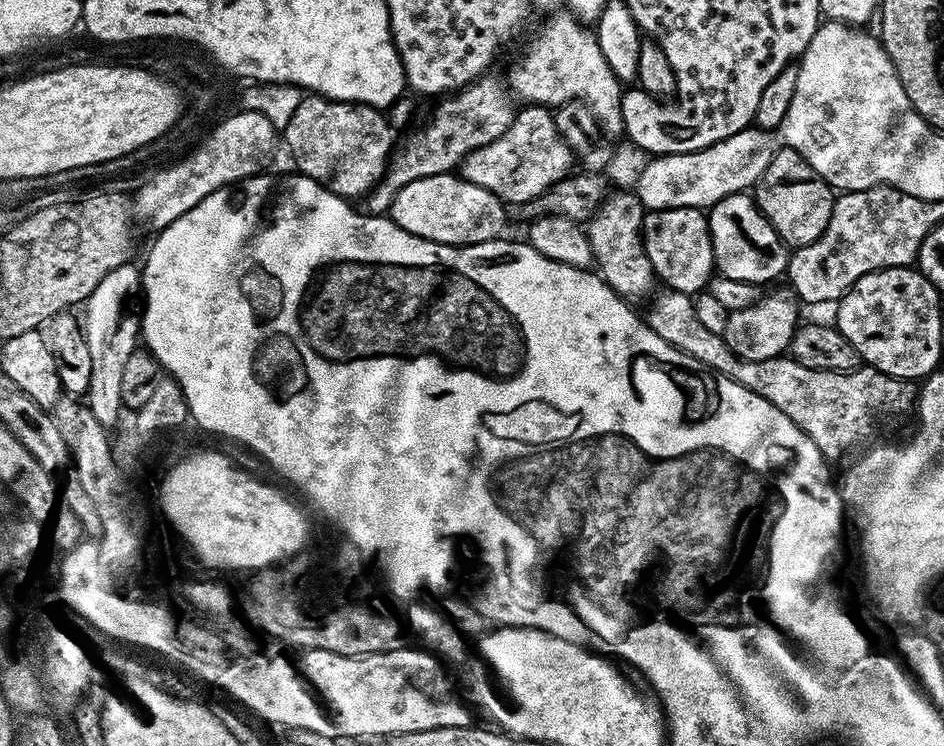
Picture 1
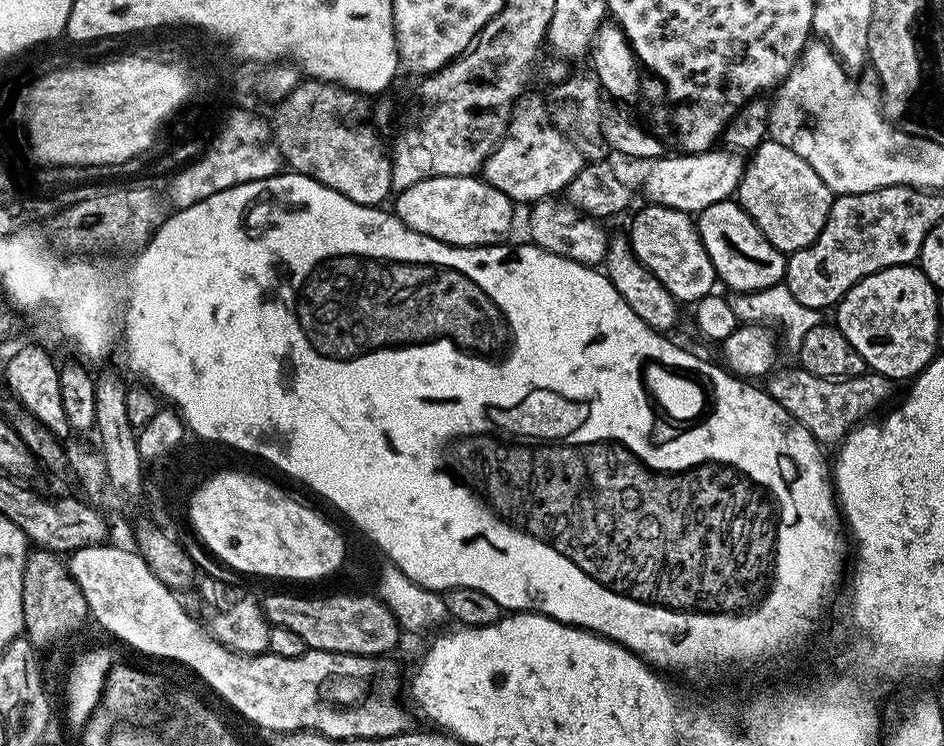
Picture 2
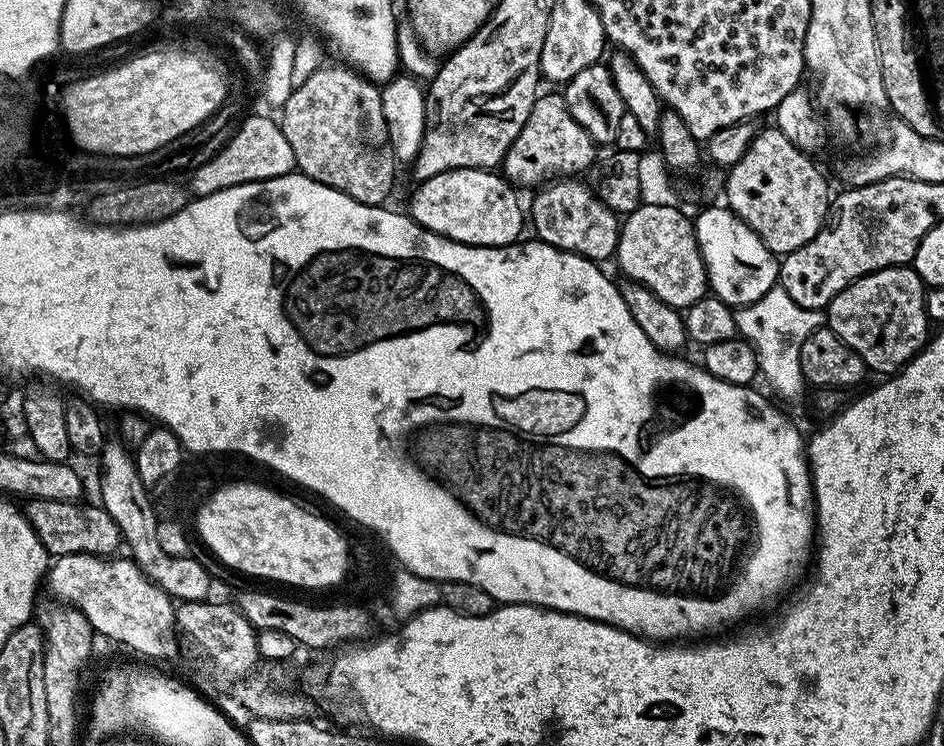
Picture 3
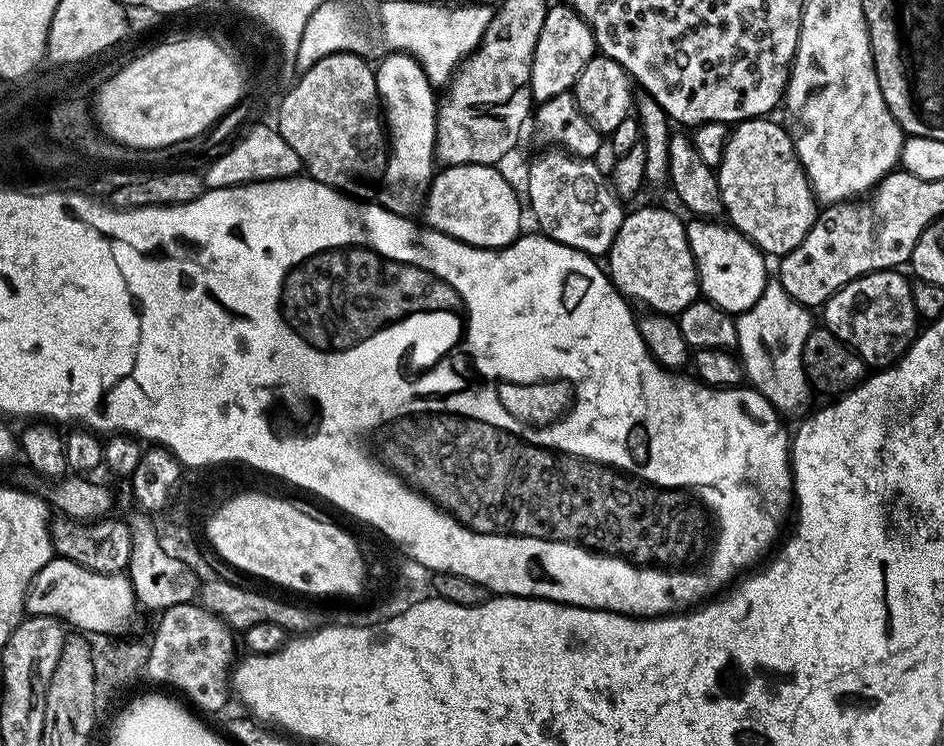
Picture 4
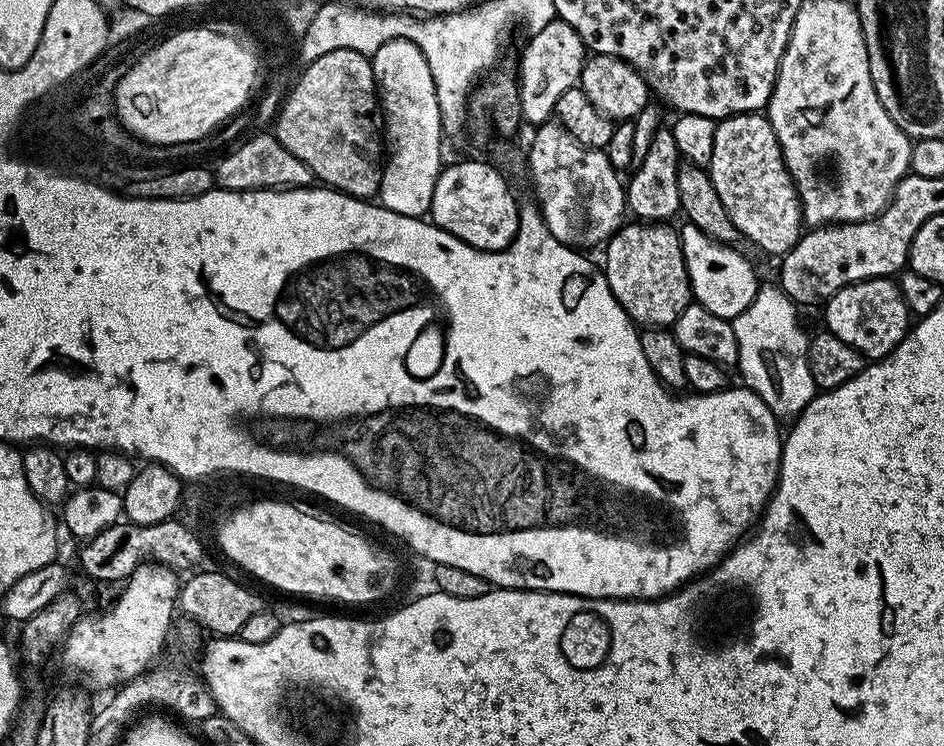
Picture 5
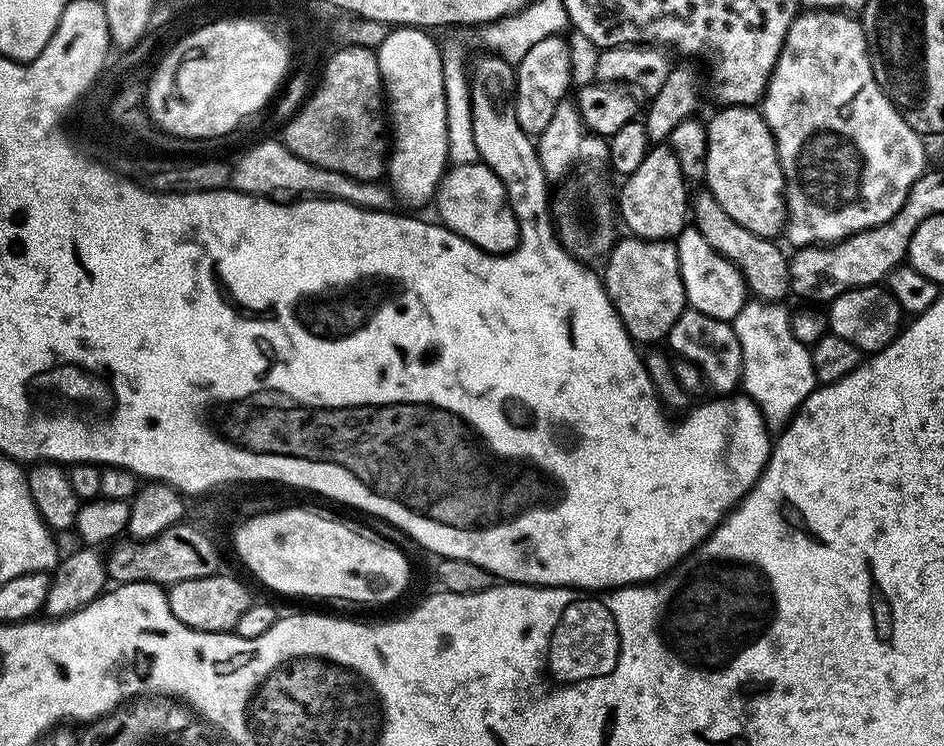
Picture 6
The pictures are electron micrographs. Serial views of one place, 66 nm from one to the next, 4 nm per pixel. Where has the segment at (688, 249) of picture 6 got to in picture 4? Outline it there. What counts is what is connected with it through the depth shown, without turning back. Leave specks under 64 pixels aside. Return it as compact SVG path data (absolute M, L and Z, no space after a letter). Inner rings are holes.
M692 218L687 221L688 241L700 279L703 299L714 302L723 312L739 314L750 310L770 281L769 261L751 240L724 222Z

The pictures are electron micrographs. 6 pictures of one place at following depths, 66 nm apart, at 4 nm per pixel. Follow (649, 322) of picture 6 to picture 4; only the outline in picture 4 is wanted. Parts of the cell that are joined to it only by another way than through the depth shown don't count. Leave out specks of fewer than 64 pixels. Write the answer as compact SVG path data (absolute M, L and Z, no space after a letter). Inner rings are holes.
M640 208L625 215L608 251L606 271L621 296L645 304L656 314L675 317L701 295L685 221L668 208Z

